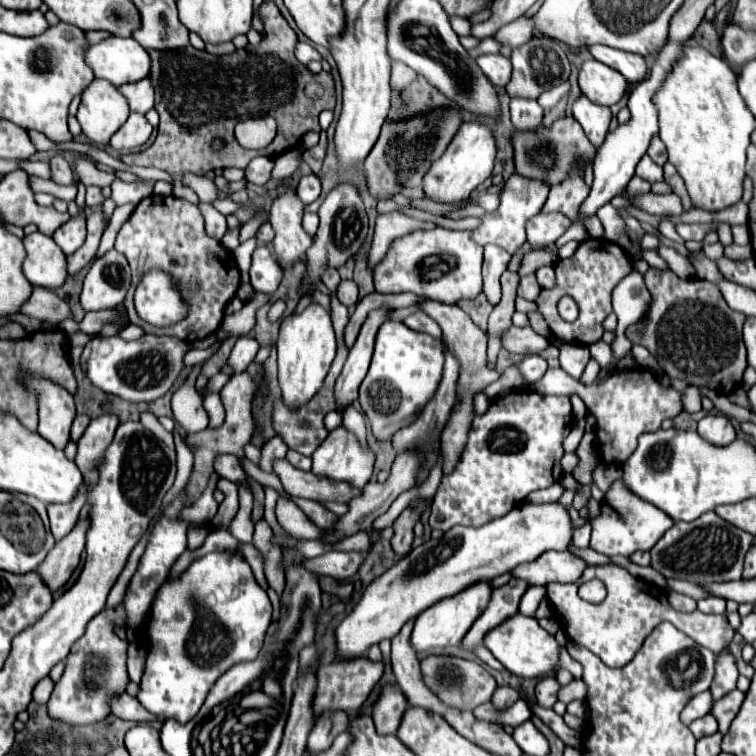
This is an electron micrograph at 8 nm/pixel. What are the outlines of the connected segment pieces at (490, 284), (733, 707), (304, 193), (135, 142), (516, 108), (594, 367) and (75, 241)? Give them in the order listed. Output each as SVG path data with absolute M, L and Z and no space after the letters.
M492 244L484 246L484 266L482 266L484 294L492 306L496 306L500 302L500 276L506 270L508 262L510 262L508 252L504 252L502 248L496 248Z
M732 690L730 694L726 694L724 698L716 700L714 708L712 708L712 714L716 716L718 720L718 730L724 735L728 732L728 726L730 722L734 720L734 716L738 714L740 706L744 702L744 694L740 690Z
M314 174L302 176L298 186L296 186L296 192L298 192L298 198L304 204L312 204L320 196L320 180L318 180L318 176L314 176Z
M130 112L124 126L112 136L110 146L116 150L134 150L140 148L152 134L152 126L140 112Z
M512 98L510 102L512 112L512 124L520 132L534 132L542 126L544 110L536 100L524 100L524 98Z
M590 360L588 366L586 366L586 370L584 370L584 374L582 374L582 378L580 378L580 382L586 384L586 386L590 386L590 384L596 380L598 372L600 372L600 366L598 366L594 360Z
M84 216L70 218L64 226L60 226L54 232L52 238L64 250L66 256L76 252L84 244L84 240L86 240L86 218Z

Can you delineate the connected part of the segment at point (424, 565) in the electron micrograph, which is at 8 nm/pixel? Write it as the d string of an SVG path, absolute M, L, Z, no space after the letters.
M524 502L512 508L512 512L506 516L496 518L480 528L456 526L440 540L430 538L366 586L358 604L336 628L338 656L366 656L370 644L378 644L384 638L394 638L408 620L416 618L438 600L454 596L456 592L462 592L480 580L496 578L508 570L514 570L522 562L532 562L546 550L568 550L570 544L572 520L568 506L560 502Z

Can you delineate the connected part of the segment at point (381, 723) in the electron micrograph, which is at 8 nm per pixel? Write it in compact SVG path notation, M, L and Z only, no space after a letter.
M386 684L372 708L376 730L380 734L396 734L396 726L400 724L400 718L406 712L406 708L408 700L400 692L400 688L396 688L394 684Z

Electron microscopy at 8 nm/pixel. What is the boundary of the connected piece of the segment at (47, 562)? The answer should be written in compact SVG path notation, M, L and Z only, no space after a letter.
M88 518L78 520L72 532L60 542L56 542L56 546L48 552L48 556L40 564L38 568L40 576L52 590L58 590L62 584L66 584L74 568L80 564L80 554L86 544L88 526L90 526Z

